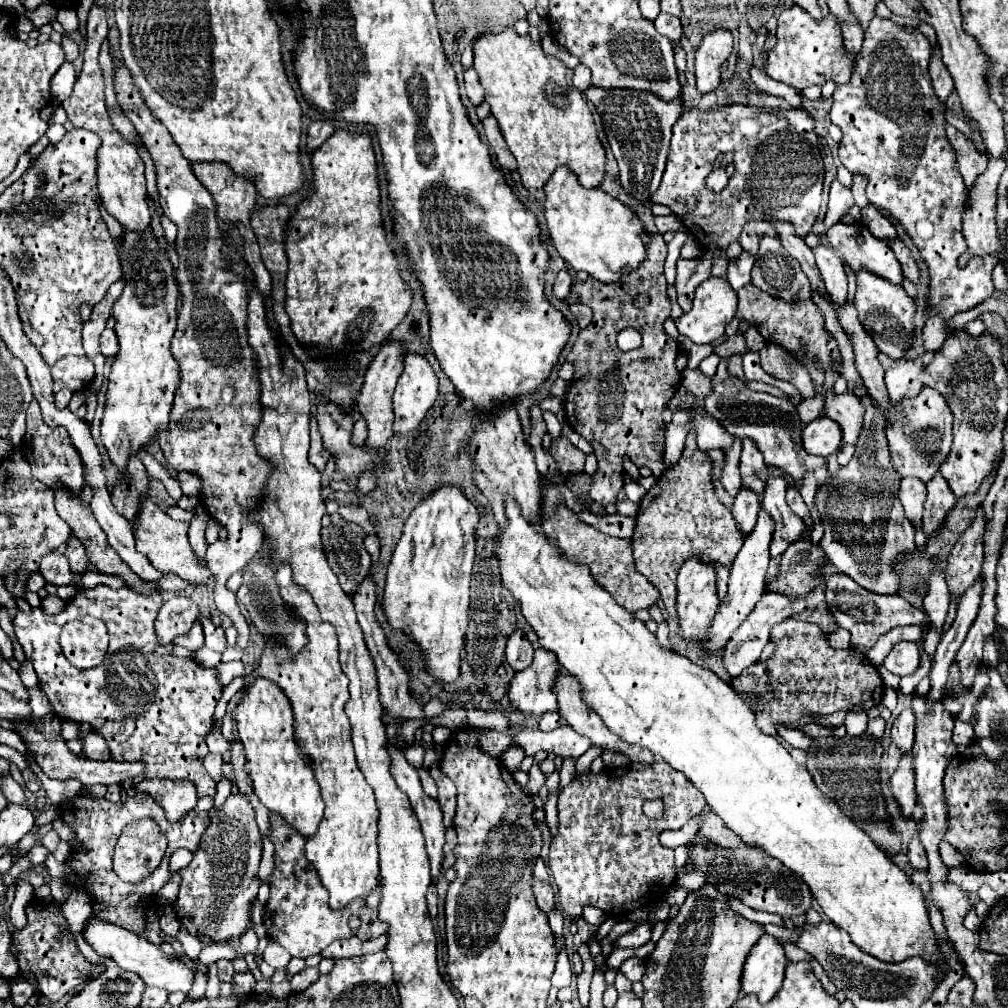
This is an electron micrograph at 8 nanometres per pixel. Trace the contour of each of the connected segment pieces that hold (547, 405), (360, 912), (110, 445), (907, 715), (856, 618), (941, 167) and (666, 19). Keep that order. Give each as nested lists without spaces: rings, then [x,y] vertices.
[[[545,398],[541,401],[536,401],[535,403],[538,405],[542,411],[549,411],[555,414],[555,410],[565,410],[565,406],[563,406],[563,400],[561,398]]]
[[[277,812],[269,814],[269,838],[275,844],[275,868],[269,876],[271,896],[265,904],[265,930],[267,936],[279,942],[291,956],[307,958],[321,954],[333,940],[351,938],[353,932],[347,924],[349,916],[355,914],[361,918],[361,926],[357,930],[357,938],[371,940],[379,938],[389,930],[389,924],[383,924],[377,916],[379,900],[381,900],[381,882],[367,894],[365,898],[357,898],[341,910],[329,908],[329,894],[325,892],[317,870],[305,858],[305,840],[297,834]]]
[[[147,226],[143,232],[133,232],[133,230],[125,230],[123,236],[115,242],[117,244],[117,250],[119,250],[119,260],[121,260],[121,268],[123,268],[123,278],[125,278],[125,290],[123,294],[119,296],[119,300],[113,304],[113,318],[117,320],[115,324],[115,334],[119,338],[119,352],[117,352],[117,358],[113,362],[113,368],[111,368],[111,376],[109,376],[109,388],[107,388],[107,404],[105,404],[105,414],[103,414],[103,420],[101,420],[101,442],[103,446],[107,448],[109,452],[109,458],[117,464],[119,470],[123,470],[125,462],[129,460],[129,456],[137,454],[137,448],[149,444],[149,440],[161,430],[161,428],[167,428],[169,424],[169,410],[171,410],[171,404],[173,404],[173,398],[175,398],[175,392],[181,384],[181,370],[179,370],[179,364],[177,360],[173,358],[171,354],[171,338],[175,334],[175,328],[177,328],[177,294],[179,294],[179,288],[177,288],[177,280],[173,276],[173,264],[167,256],[167,252],[163,252],[163,248],[159,246],[159,238],[155,236],[153,232],[153,226]]]
[[[907,708],[895,718],[891,726],[891,738],[901,748],[901,752],[907,752],[913,746],[913,736],[915,736],[915,714],[911,708]]]
[[[845,574],[831,576],[831,580],[825,584],[825,598],[827,598],[829,608],[835,614],[837,624],[851,632],[851,644],[859,644],[859,646],[865,646],[865,648],[873,648],[875,642],[879,640],[879,636],[887,634],[893,628],[905,626],[905,624],[919,624],[921,628],[927,628],[927,630],[933,628],[927,612],[923,608],[913,606],[905,596],[869,592]]]
[[[875,16],[865,32],[863,48],[857,54],[857,64],[849,84],[839,84],[833,92],[833,108],[829,112],[831,122],[843,132],[839,142],[839,160],[849,172],[863,172],[869,176],[867,198],[873,206],[893,216],[905,232],[911,236],[919,250],[919,256],[929,268],[929,296],[925,308],[925,320],[939,316],[951,320],[957,312],[967,312],[993,294],[991,270],[999,262],[999,256],[973,256],[965,268],[959,268],[957,258],[967,252],[965,236],[961,234],[963,210],[969,208],[969,194],[959,172],[955,172],[955,150],[945,134],[945,106],[939,102],[931,88],[927,64],[931,56],[931,44],[921,30],[905,30],[889,18]]]
[[[661,12],[655,18],[655,28],[657,28],[657,32],[661,32],[663,36],[667,36],[671,40],[673,48],[677,48],[681,44],[681,20],[677,16]]]

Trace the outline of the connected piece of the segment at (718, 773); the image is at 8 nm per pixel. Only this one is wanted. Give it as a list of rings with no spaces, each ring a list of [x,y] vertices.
[[[511,496],[505,500],[505,514],[509,526],[499,532],[495,548],[501,580],[521,604],[521,612],[537,632],[541,648],[555,652],[559,664],[579,680],[585,702],[603,718],[607,728],[621,740],[651,750],[675,770],[683,772],[705,796],[707,804],[721,816],[725,826],[739,834],[749,846],[763,850],[795,872],[811,888],[813,898],[831,922],[847,930],[851,940],[863,952],[869,952],[883,962],[901,962],[909,956],[937,960],[943,978],[945,962],[935,948],[935,934],[929,924],[921,888],[909,882],[905,872],[819,792],[807,768],[797,762],[775,736],[763,734],[755,726],[755,712],[751,706],[747,706],[713,670],[661,648],[655,634],[651,634],[631,612],[625,612],[625,608],[621,608],[609,592],[591,578],[587,566],[573,566],[561,558],[557,544],[521,516],[519,504]]]

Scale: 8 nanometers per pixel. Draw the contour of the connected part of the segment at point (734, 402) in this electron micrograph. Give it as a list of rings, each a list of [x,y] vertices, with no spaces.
[[[719,364],[717,374],[713,376],[713,392],[705,400],[705,410],[717,416],[717,420],[721,420],[721,424],[725,424],[725,428],[729,428],[729,432],[733,432],[735,436],[753,438],[763,452],[765,462],[791,476],[791,486],[797,486],[799,480],[803,480],[805,472],[827,466],[825,458],[805,452],[801,438],[805,424],[799,418],[797,406],[789,398],[777,398],[767,392],[753,392],[739,378],[731,378],[725,364]]]

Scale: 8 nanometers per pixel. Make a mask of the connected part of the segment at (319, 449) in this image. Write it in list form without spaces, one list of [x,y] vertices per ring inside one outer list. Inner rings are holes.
[[[313,418],[313,422],[311,422],[311,450],[309,450],[309,462],[311,462],[315,468],[323,470],[325,464],[327,464],[327,460],[329,460],[329,452],[323,448],[321,434],[319,434],[317,422],[315,422],[315,418]]]

